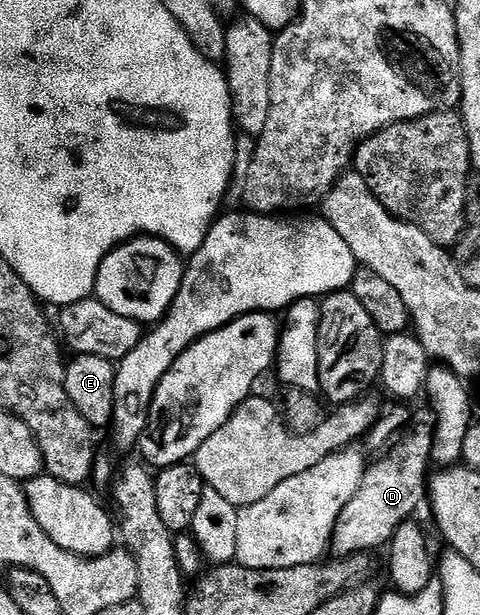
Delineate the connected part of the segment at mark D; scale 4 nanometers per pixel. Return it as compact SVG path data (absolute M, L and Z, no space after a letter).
M424 409L409 418L402 434L379 456L377 463L367 464L358 493L350 497L350 505L342 509L342 517L332 530L331 554L336 557L375 552L375 547L387 548L398 525L409 522L426 499L426 488L432 463L431 449L435 413Z

